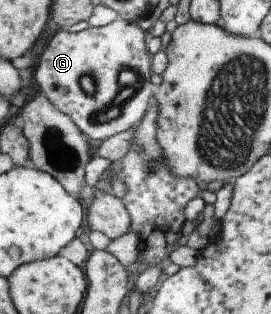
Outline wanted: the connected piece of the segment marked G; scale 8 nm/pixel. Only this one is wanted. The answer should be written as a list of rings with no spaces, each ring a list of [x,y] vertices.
[[[121,19],[113,20],[104,26],[89,26],[80,32],[60,31],[52,37],[46,50],[42,53],[35,78],[40,89],[44,91],[44,95],[52,100],[62,112],[69,114],[73,118],[73,121],[81,128],[81,131],[84,131],[93,143],[103,142],[104,139],[129,129],[131,125],[135,125],[142,118],[145,109],[147,109],[147,103],[151,99],[151,85],[149,85],[149,73],[151,71],[149,71],[149,55],[145,51],[145,41],[146,35],[137,22],[128,22]]]

